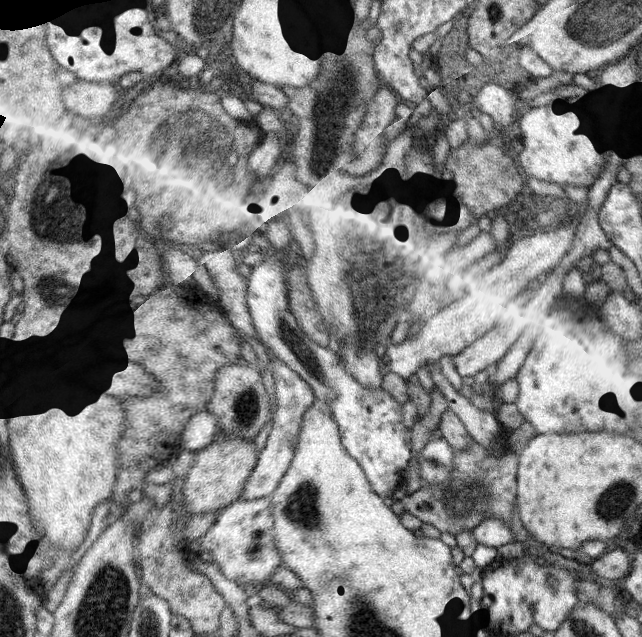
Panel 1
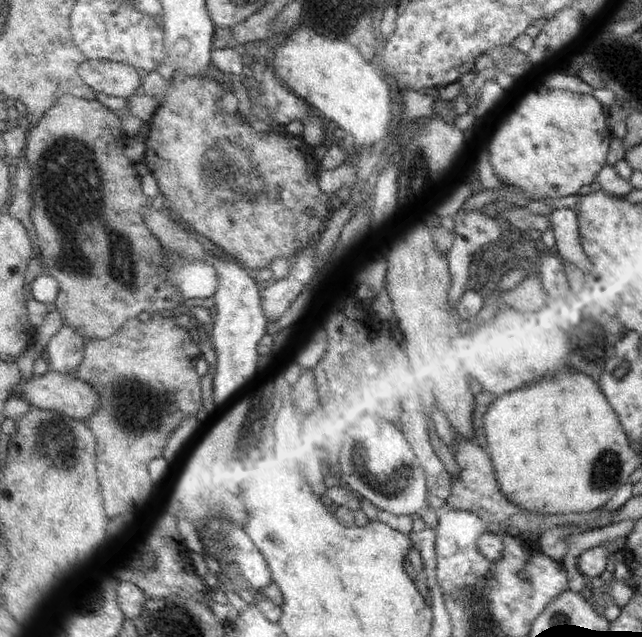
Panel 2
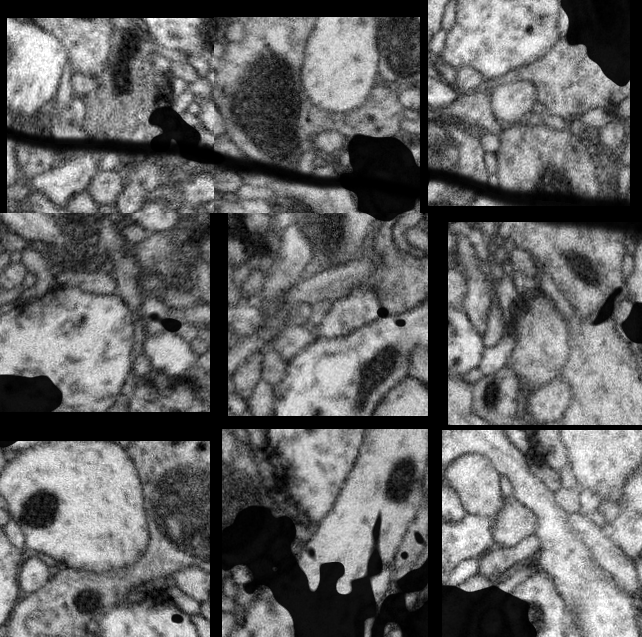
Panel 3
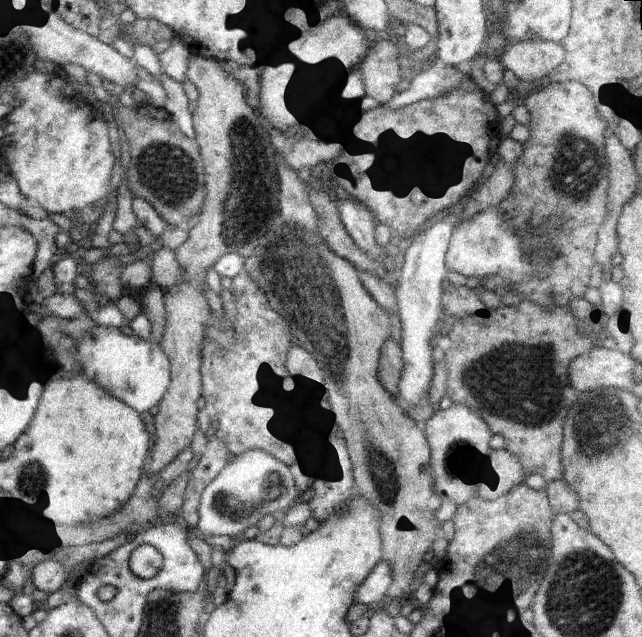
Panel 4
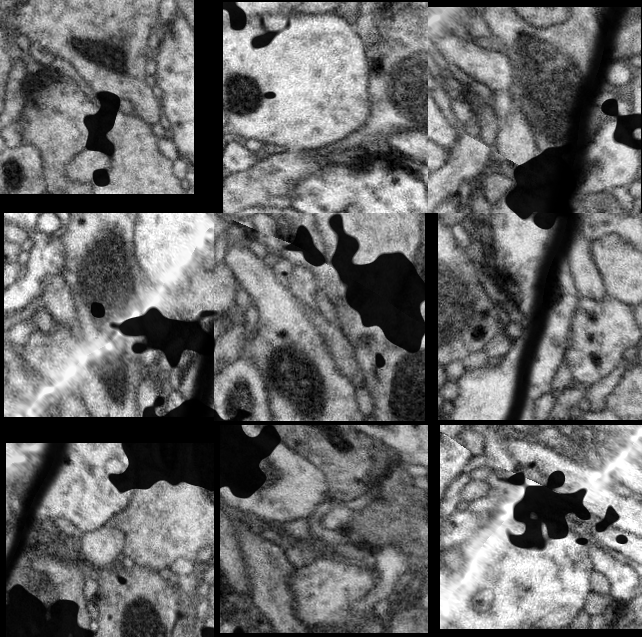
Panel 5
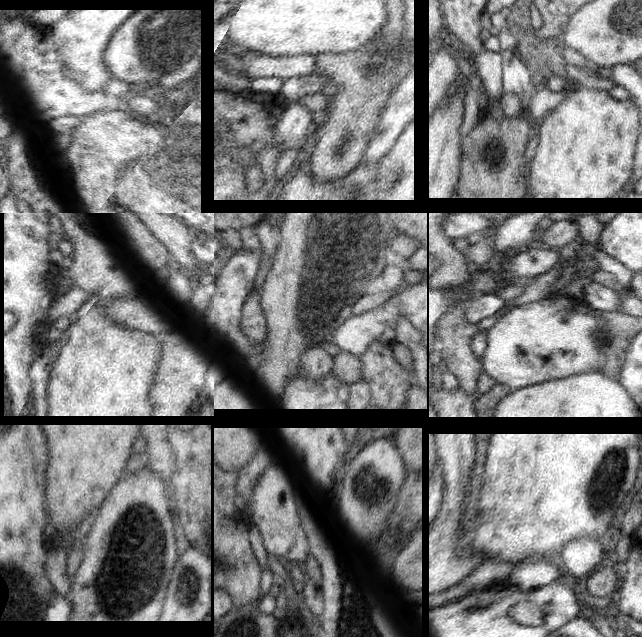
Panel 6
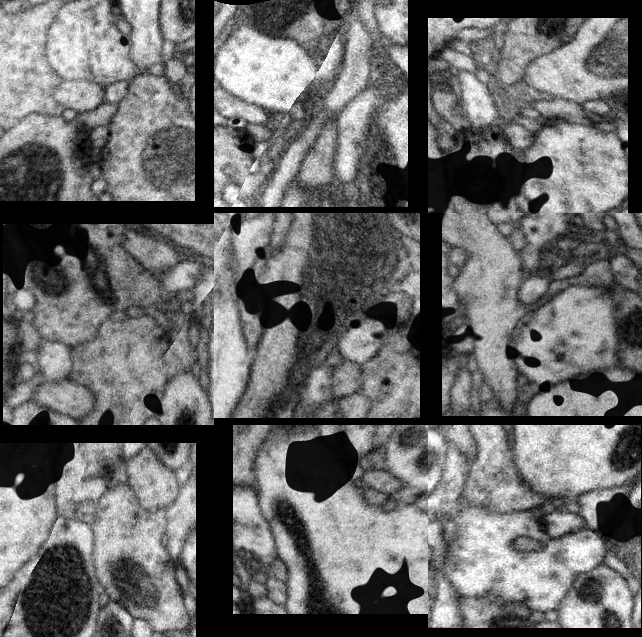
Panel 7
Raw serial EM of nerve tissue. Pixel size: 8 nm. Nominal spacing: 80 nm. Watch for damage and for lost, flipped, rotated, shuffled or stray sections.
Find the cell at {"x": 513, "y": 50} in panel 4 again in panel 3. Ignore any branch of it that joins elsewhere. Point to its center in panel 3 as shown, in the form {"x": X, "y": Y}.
{"x": 512, "y": 102}

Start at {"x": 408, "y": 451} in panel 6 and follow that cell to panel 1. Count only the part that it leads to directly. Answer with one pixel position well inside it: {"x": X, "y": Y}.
{"x": 451, "y": 429}

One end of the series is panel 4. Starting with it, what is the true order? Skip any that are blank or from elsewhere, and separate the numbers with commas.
4, 2, 7, 6, 1, 5, 3

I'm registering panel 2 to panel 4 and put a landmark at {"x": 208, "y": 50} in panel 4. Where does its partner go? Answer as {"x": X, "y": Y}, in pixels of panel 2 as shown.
{"x": 447, "y": 73}

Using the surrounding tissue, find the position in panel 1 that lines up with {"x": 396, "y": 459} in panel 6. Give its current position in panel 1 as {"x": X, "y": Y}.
{"x": 454, "y": 454}

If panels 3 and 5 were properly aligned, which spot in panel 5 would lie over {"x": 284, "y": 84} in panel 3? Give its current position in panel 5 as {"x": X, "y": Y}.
{"x": 123, "y": 245}

